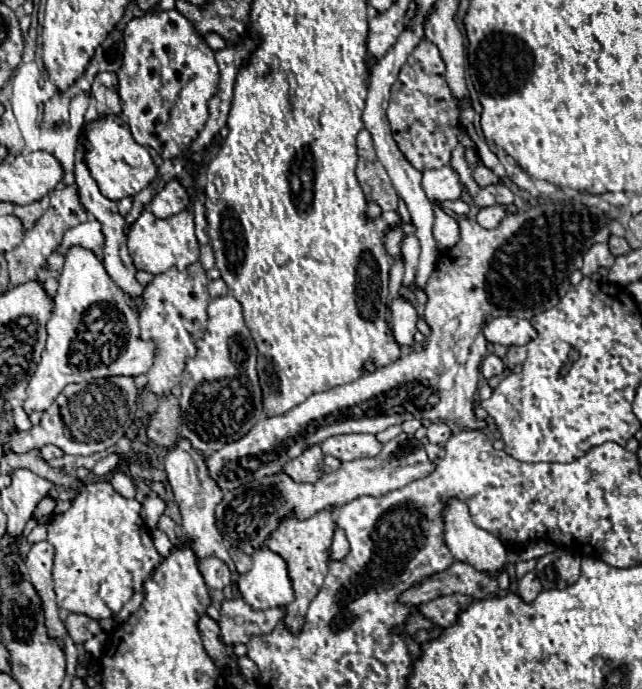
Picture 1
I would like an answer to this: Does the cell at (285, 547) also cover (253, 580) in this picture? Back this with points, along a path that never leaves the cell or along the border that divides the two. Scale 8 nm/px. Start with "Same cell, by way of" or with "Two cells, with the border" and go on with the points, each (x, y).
Two cells, with the border (264, 547), (281, 556), (284, 563), (287, 563), (287, 572), (294, 590), (294, 600), (283, 608)

